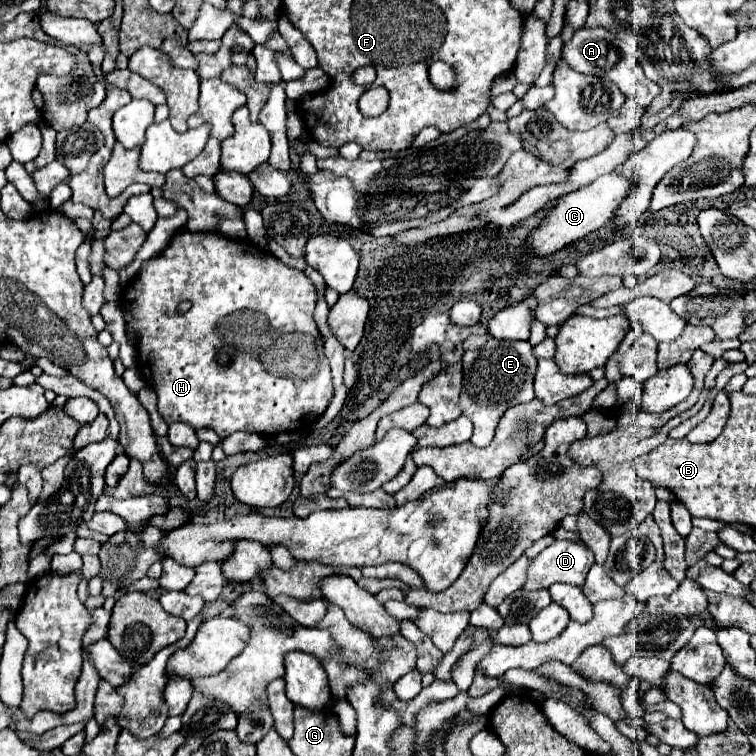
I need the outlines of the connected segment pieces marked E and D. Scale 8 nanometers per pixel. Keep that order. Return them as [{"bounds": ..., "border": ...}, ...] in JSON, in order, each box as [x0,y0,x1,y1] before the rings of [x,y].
[{"bounds":[460,337,536,447],"border":[[[490,337],[482,349],[466,351],[462,357],[464,383],[460,393],[460,409],[474,423],[472,443],[476,447],[486,447],[498,425],[498,419],[504,411],[516,403],[534,399],[534,375],[536,375],[536,357],[532,355],[532,345],[528,341],[502,341]]]},{"bounds":[524,539,594,589],"border":[[[556,539],[536,559],[532,559],[524,589],[548,589],[552,583],[570,583],[582,587],[592,561],[594,553],[582,541]]]}]

